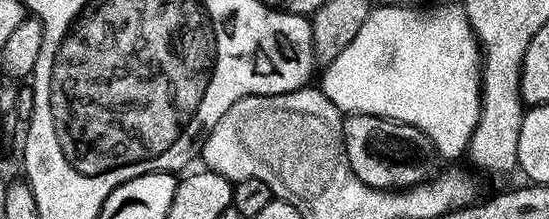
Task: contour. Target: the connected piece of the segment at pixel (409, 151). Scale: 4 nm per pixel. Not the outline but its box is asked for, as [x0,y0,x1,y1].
[342,114,435,191]

